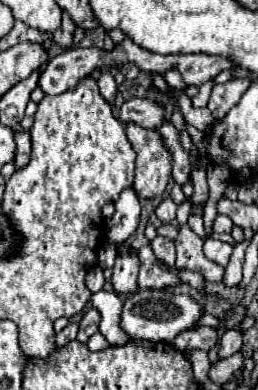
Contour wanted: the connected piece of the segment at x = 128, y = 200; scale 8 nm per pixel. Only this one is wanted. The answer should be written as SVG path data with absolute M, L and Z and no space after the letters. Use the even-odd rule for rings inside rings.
M127 188L121 192L119 200L115 202L115 216L111 218L107 226L107 236L111 244L121 244L125 242L139 224L139 198L133 188Z

